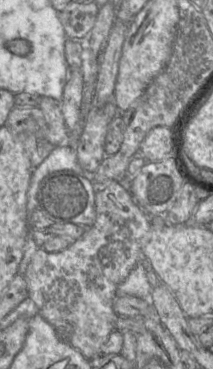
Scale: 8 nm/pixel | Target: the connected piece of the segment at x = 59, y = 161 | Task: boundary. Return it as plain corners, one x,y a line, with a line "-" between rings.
59,145
47,158
32,171
29,187
36,187
38,192
41,181
51,173
57,171
73,171
89,181
93,181
94,172
82,169
77,161
76,146

